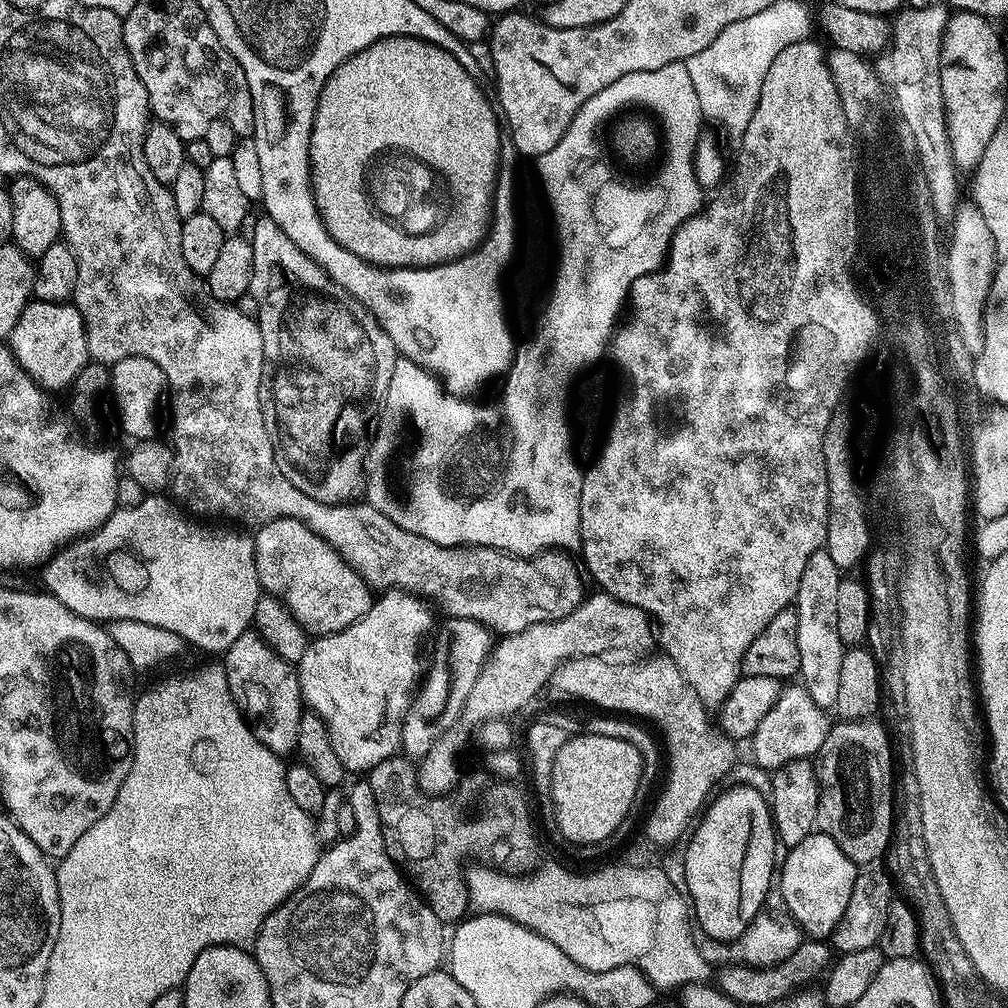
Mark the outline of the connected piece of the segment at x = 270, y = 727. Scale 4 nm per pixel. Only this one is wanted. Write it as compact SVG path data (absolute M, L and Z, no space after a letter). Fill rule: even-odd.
M254 630L238 634L223 657L232 701L244 713L254 738L276 756L288 758L296 752L298 722L302 715L300 678L297 669L282 659Z

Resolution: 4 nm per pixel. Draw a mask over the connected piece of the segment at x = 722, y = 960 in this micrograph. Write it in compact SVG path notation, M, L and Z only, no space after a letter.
M778 890L768 893L764 906L755 916L754 922L739 939L712 944L709 936L701 932L695 933L694 938L698 954L706 960L709 966L718 968L741 963L747 967L769 968L771 965L785 961L804 941L800 924L790 914Z

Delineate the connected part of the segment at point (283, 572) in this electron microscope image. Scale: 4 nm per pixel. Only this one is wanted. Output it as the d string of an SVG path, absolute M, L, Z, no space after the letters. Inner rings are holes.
M282 518L255 529L256 569L260 587L276 596L304 627L309 637L346 630L370 610L373 589L314 530L302 522Z

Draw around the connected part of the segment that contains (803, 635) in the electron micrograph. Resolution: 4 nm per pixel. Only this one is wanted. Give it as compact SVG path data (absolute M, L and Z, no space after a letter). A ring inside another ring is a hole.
M827 549L815 551L799 578L798 594L794 601L800 682L817 707L823 710L833 709L837 702L839 671L842 670L842 658L846 647L838 635L836 616L836 596L841 579L842 570L834 565Z

